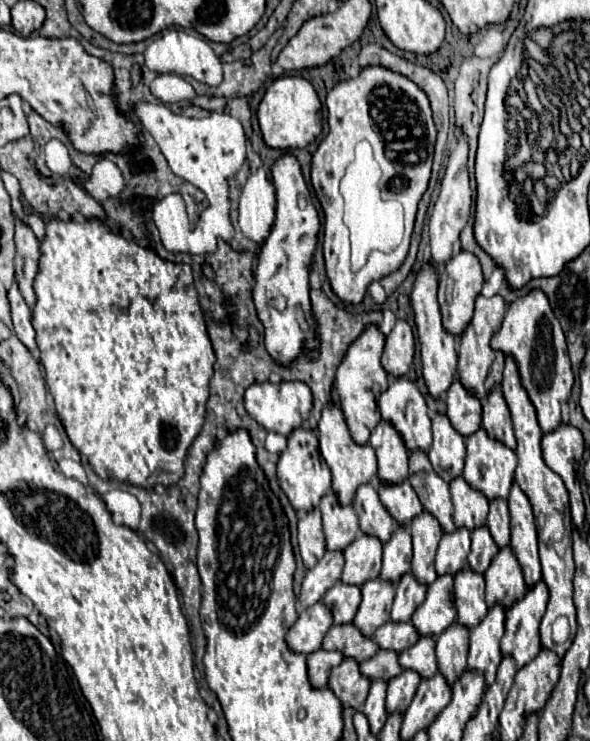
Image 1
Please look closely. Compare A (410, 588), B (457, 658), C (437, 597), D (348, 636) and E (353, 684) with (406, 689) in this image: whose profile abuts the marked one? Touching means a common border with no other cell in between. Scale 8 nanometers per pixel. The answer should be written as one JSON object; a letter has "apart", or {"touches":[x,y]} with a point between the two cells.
{"A":"apart","B":"apart","C":"apart","D":"apart","E":"apart"}

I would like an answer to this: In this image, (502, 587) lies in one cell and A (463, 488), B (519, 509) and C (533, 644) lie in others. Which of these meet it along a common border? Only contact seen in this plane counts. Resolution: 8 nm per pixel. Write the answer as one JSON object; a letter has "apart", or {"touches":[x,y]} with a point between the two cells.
{"A":"apart","B":{"touches":[520,565]},"C":{"touches":[517,599]}}

